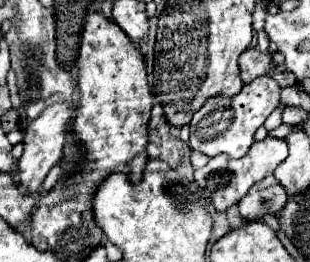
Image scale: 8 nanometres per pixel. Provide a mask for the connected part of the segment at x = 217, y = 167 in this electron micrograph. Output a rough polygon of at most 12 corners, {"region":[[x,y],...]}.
{"region":[[268,135],[240,159],[212,157],[194,171],[214,209],[236,205],[288,157]]}

